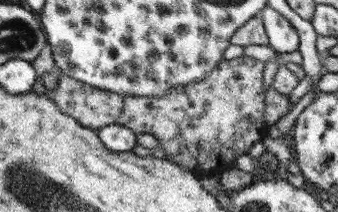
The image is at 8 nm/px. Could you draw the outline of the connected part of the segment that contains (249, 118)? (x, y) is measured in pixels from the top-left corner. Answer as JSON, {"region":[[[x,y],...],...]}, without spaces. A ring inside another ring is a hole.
{"region":[[[244,54],[230,60],[223,58],[215,70],[200,82],[171,87],[164,96],[136,96],[116,94],[84,84],[55,66],[49,72],[56,72],[59,84],[56,91],[48,91],[48,94],[60,112],[76,119],[86,128],[97,130],[114,124],[128,127],[136,134],[153,134],[172,162],[196,174],[220,176],[233,166],[236,159],[248,154],[248,149],[256,142],[267,139],[269,126],[264,119],[265,92],[262,86],[264,67],[265,62]]]}

